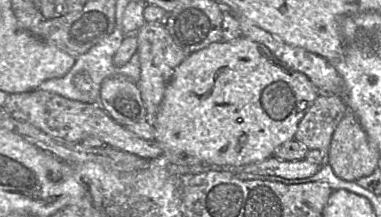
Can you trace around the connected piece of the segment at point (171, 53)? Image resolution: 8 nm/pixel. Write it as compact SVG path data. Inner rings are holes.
M145 22L133 35L136 36L138 41L137 51L140 62L138 87L141 91L142 100L149 120L151 120L160 107L166 87L175 69L184 61L188 53L174 42L164 23Z

